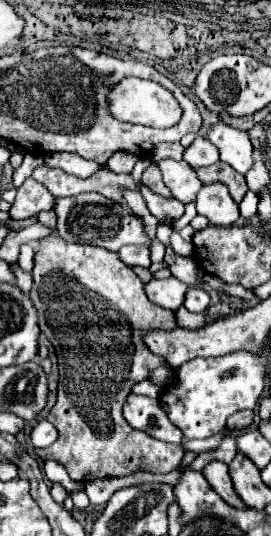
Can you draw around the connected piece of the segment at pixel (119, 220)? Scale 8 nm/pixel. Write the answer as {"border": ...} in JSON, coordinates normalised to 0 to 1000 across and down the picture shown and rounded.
{"border":[[[317,358],[317,362],[288,362],[288,366],[258,366],[258,369],[214,369],[199,396],[214,407],[207,433],[244,451],[332,455],[332,459],[362,459],[362,463],[391,463],[391,466],[421,466],[421,470],[435,470],[465,455],[502,455],[502,459],[531,459],[531,463],[554,463],[554,455],[561,455],[561,448],[531,433],[524,407],[487,399],[465,384],[450,384],[391,366],[369,366],[354,358]]]}

